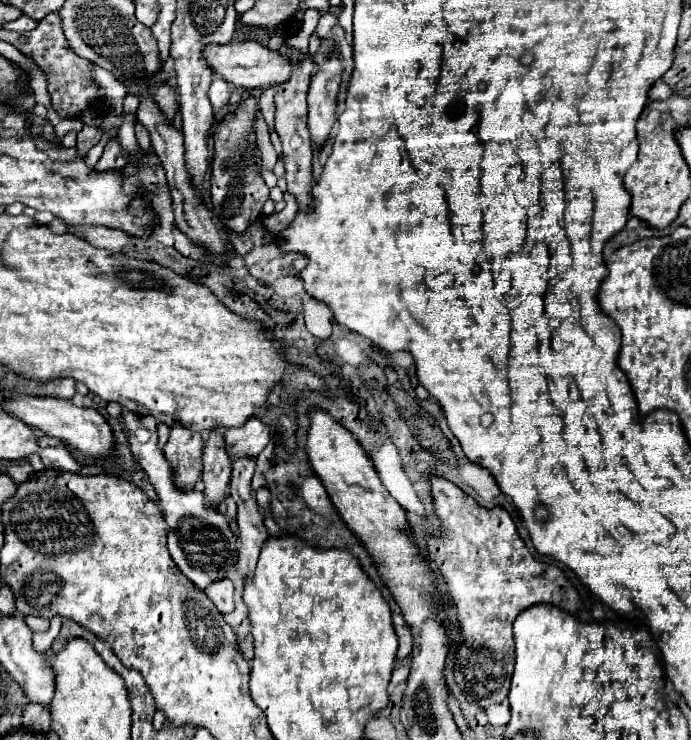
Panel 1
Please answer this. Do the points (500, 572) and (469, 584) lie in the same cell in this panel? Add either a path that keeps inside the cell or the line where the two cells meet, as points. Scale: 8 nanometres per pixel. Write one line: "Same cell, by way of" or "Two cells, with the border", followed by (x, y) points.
Same cell, by way of (477, 592)

